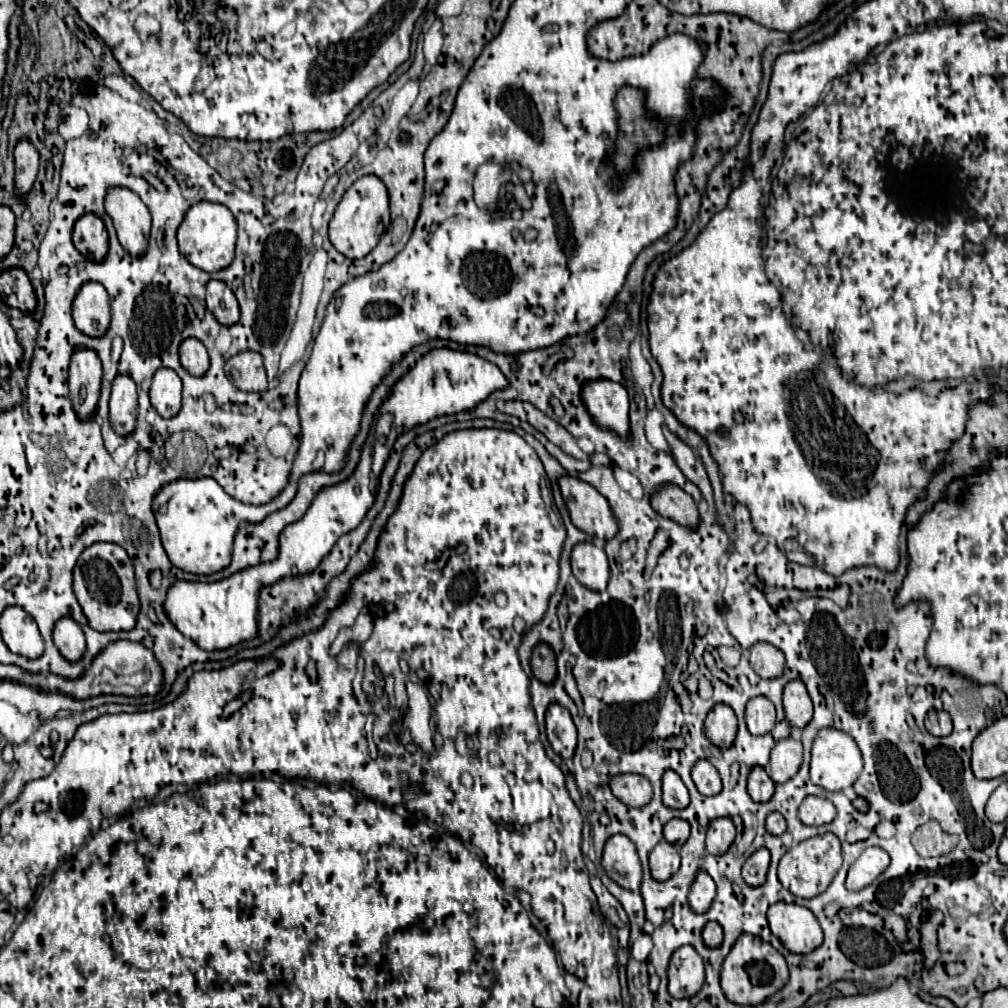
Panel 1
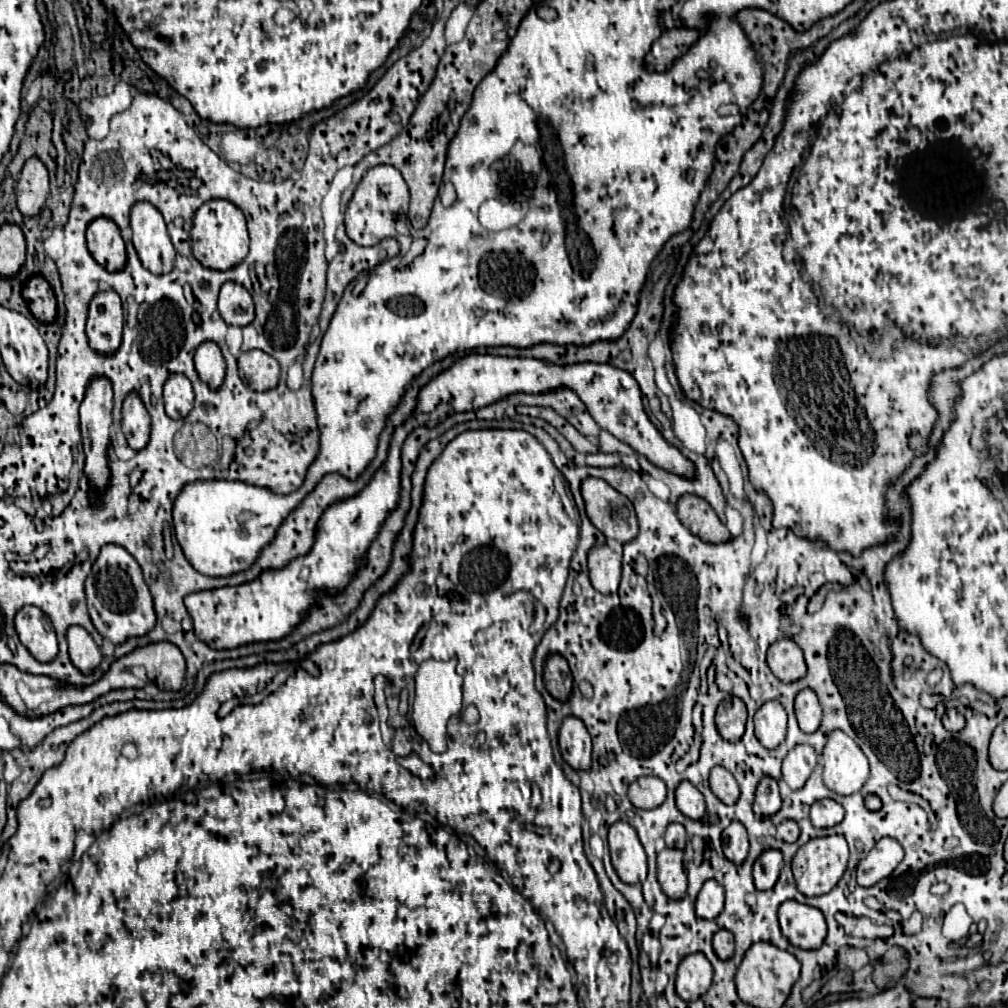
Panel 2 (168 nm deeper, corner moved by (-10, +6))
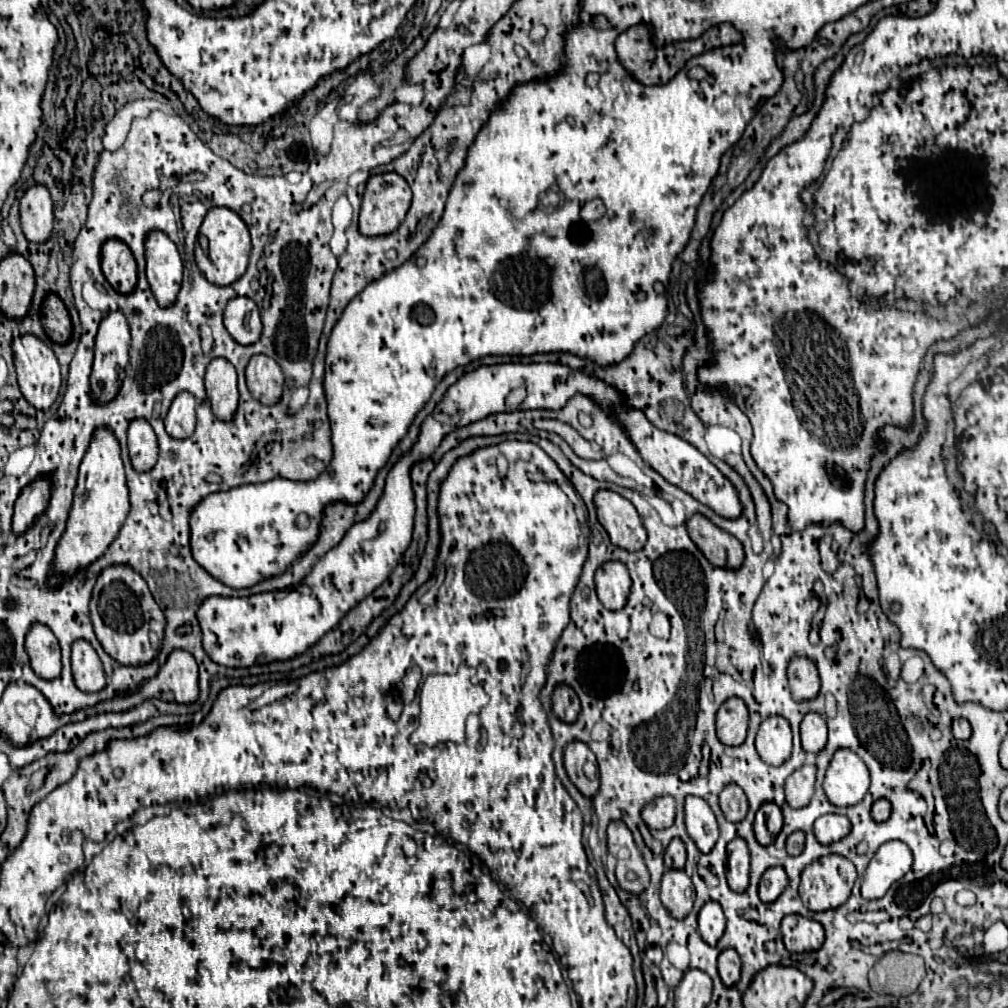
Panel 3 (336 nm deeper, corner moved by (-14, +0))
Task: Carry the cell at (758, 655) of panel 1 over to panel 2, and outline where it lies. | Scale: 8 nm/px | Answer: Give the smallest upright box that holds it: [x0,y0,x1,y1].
[768,638,806,684]

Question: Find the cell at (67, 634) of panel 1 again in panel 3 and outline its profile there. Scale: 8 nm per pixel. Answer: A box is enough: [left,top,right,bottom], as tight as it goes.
[72,640,106,692]

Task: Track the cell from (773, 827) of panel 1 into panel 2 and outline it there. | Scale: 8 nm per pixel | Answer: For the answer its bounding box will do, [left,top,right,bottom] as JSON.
[776,820,800,842]

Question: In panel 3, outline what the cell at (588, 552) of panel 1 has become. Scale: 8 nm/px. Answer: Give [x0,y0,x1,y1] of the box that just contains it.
[596,562,630,610]

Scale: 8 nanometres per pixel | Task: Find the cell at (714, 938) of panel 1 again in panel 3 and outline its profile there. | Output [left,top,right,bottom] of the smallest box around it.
[718,948,740,986]

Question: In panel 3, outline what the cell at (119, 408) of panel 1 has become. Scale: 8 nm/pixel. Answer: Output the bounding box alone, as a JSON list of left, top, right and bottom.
[128,418,158,472]

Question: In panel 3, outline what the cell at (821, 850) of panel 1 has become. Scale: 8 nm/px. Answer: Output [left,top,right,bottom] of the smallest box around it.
[800,854,854,910]

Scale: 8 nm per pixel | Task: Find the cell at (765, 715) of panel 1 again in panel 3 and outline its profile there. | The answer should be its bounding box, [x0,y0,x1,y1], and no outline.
[756,716,792,766]

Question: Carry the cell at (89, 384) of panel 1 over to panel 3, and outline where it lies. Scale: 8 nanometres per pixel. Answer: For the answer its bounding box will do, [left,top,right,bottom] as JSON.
[50,426,130,584]

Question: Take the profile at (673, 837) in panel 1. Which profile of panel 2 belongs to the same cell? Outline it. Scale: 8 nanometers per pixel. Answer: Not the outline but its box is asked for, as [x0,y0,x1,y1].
[664,824,688,850]

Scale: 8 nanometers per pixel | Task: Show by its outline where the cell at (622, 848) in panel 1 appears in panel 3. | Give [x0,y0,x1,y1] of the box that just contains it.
[608,822,650,894]

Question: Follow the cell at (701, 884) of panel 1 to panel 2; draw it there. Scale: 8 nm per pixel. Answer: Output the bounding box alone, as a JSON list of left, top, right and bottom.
[696,880,724,920]

